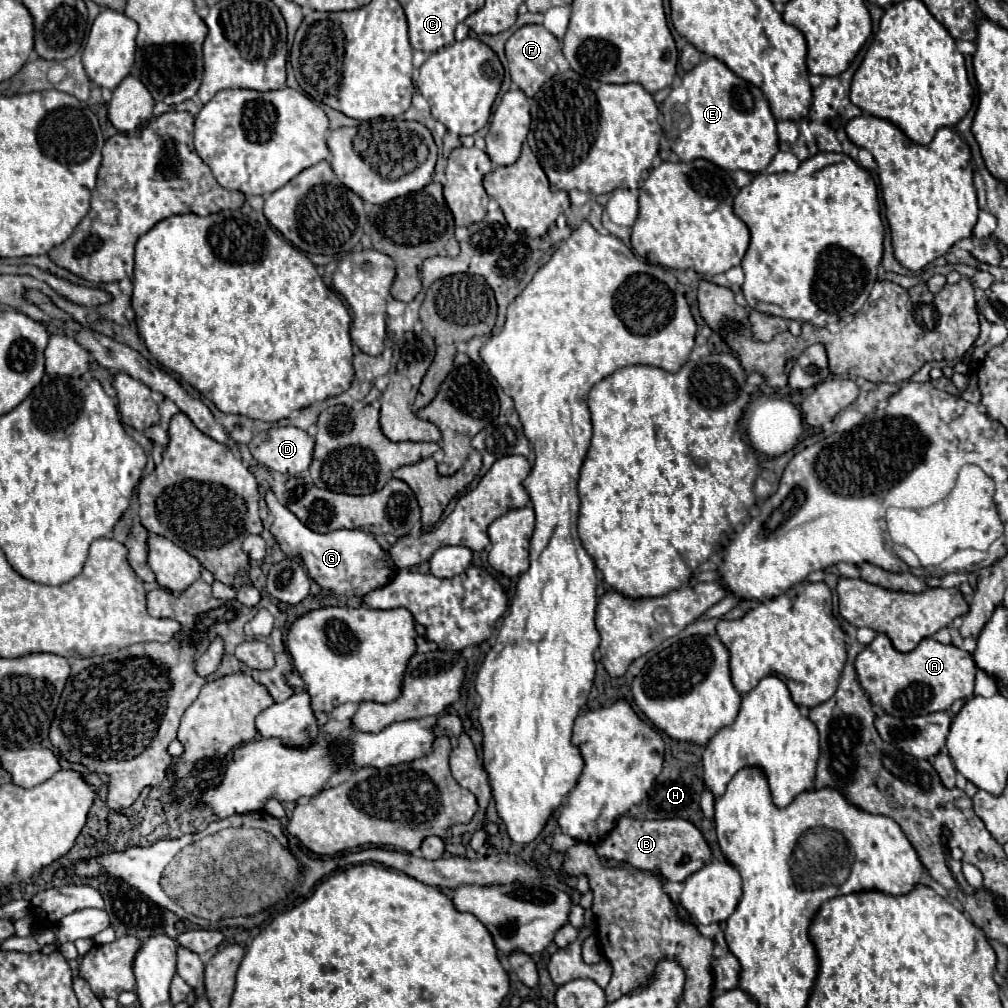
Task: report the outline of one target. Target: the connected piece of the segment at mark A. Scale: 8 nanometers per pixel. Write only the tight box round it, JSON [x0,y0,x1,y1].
[855,633,977,717]

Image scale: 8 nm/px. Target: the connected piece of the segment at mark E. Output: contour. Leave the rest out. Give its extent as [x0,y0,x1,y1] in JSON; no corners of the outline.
[663,57,779,173]

